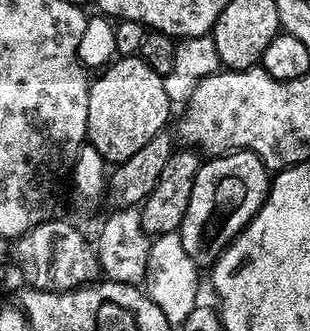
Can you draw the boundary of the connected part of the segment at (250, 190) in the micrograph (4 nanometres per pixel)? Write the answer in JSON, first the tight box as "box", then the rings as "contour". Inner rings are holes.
{"box":[178,150,269,266],"contour":[[[237,150],[205,159],[194,178],[194,190],[190,190],[190,206],[186,206],[186,218],[182,218],[178,229],[186,254],[190,254],[190,258],[194,258],[198,266],[211,265],[236,239],[236,235],[256,217],[256,212],[263,206],[264,199],[268,196],[269,187],[269,169],[264,167],[264,162],[257,158],[255,152]]]}

